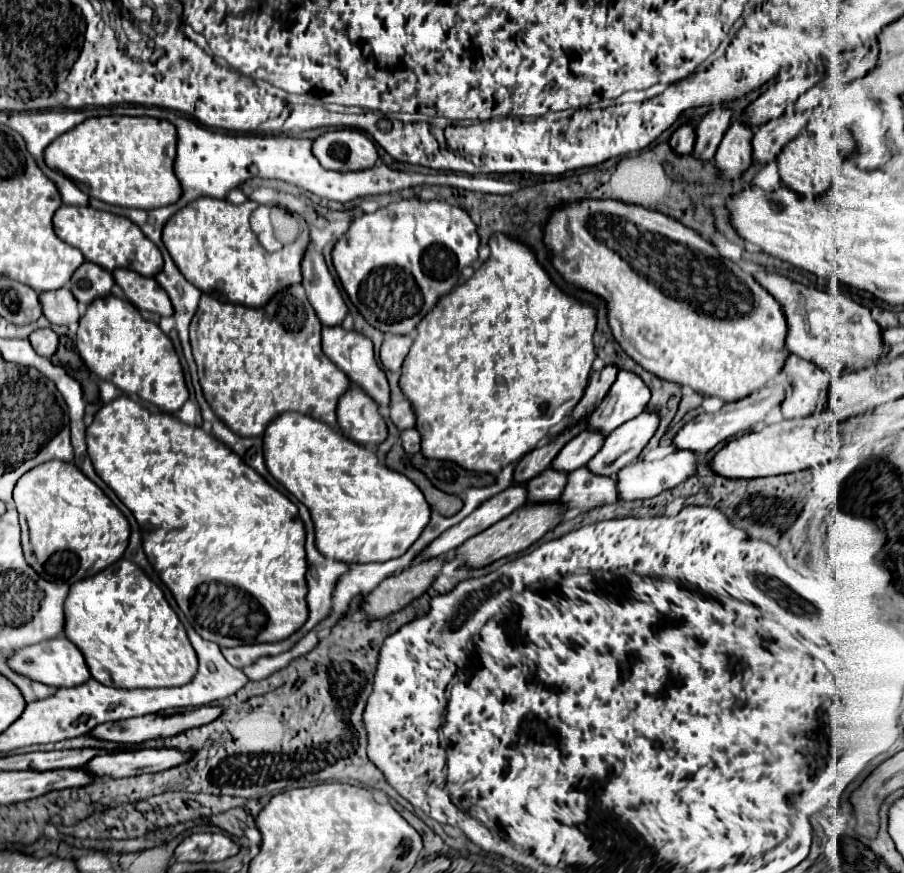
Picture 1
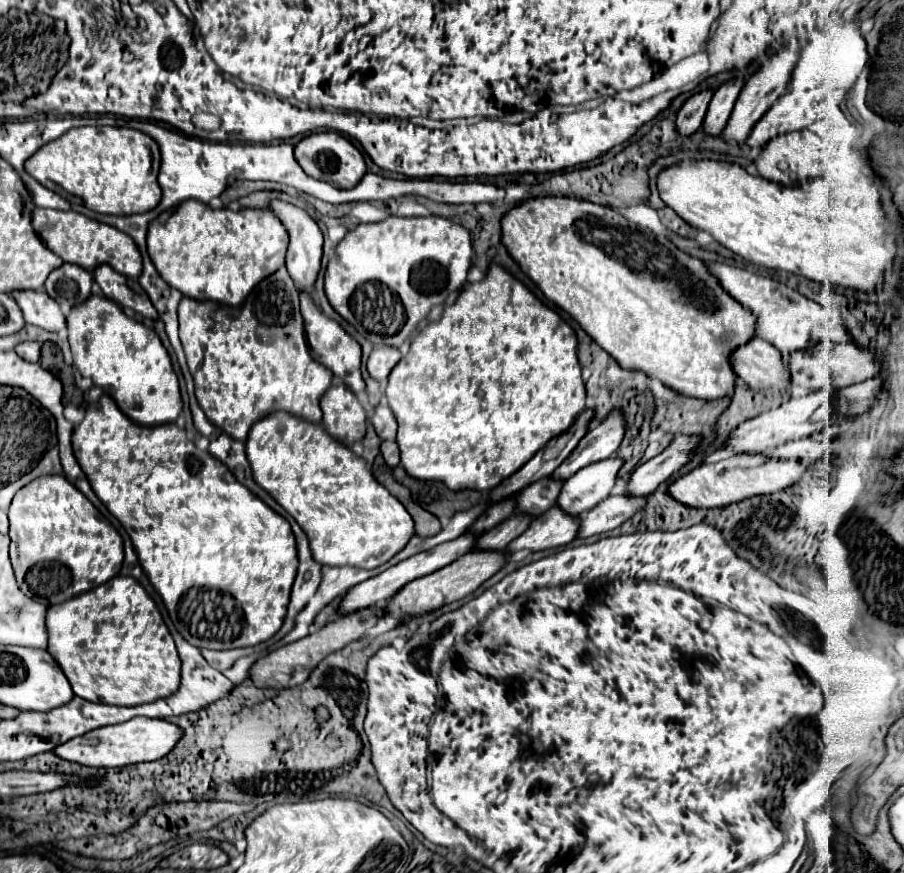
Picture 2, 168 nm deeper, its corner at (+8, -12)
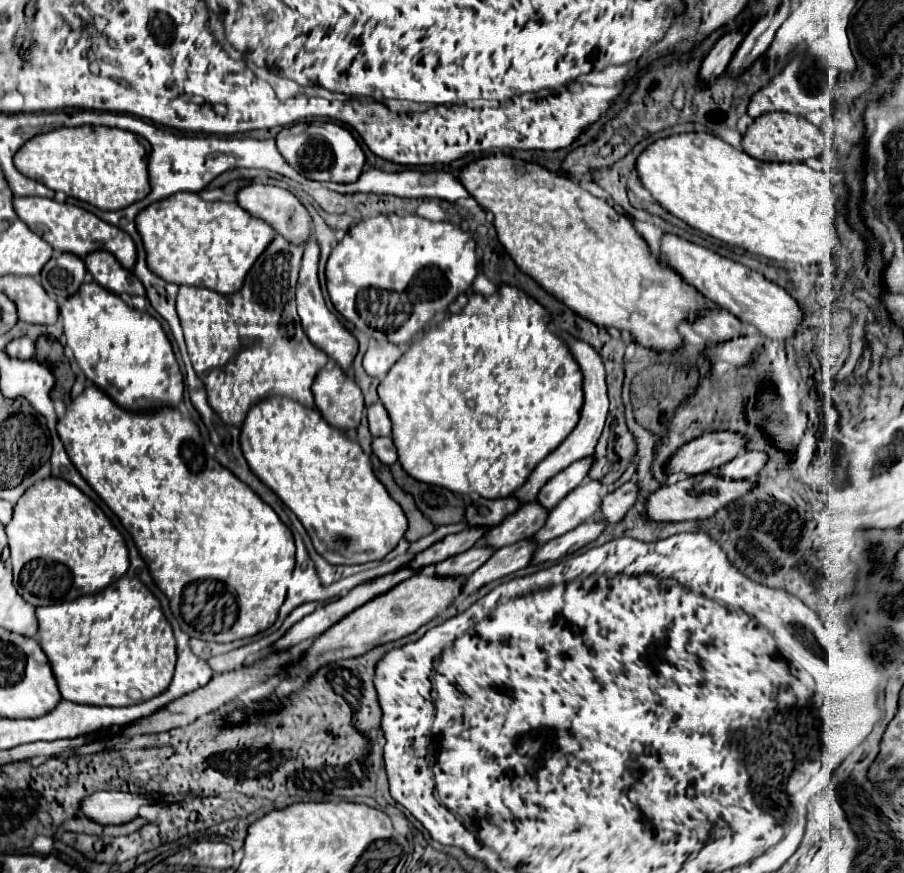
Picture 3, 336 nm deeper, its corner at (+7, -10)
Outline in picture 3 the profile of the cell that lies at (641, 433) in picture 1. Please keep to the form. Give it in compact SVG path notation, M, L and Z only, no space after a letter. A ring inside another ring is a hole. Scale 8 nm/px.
M587 478L583 484L573 488L551 512L541 528L535 534L537 544L545 544L575 526L583 524L585 520L595 520L601 512L601 480Z

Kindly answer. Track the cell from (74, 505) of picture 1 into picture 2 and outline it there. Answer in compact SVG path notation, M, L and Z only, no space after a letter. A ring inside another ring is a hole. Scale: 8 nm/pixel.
M40 476L20 488L10 504L10 538L16 542L16 562L14 562L14 574L18 580L20 590L44 604L54 606L64 600L70 600L86 590L92 590L110 578L114 578L124 560L124 546L122 538L116 532L116 528L94 508L94 504L76 490L64 476Z

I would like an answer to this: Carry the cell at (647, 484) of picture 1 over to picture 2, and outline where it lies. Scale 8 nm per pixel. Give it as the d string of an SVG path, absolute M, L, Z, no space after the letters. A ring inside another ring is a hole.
M624 494L610 496L604 502L600 502L596 508L592 508L588 514L582 514L578 518L578 534L576 538L590 538L596 534L610 532L624 524L634 512L638 512L644 506L646 498L630 498Z

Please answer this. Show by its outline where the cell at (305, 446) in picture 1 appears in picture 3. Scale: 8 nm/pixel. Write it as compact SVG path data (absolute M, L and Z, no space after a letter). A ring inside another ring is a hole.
M271 396L255 404L241 426L241 450L255 472L301 520L315 550L329 564L365 564L383 560L405 536L407 518L401 506L387 494L385 486L373 476L371 460L361 446L347 438L345 432L331 428L317 410L305 408L289 398Z

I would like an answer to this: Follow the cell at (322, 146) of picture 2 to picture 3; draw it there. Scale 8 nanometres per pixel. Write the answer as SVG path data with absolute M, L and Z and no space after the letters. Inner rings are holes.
M303 122L283 128L277 134L277 148L285 160L303 176L317 182L355 182L365 166L365 154L353 134L335 122Z

